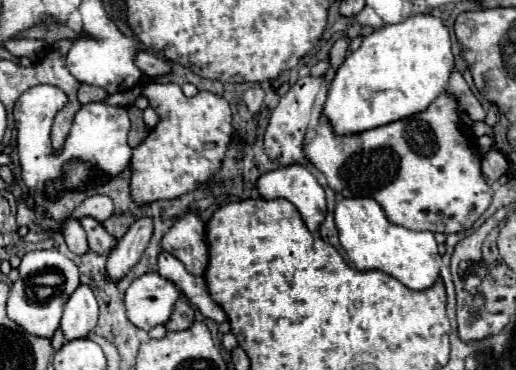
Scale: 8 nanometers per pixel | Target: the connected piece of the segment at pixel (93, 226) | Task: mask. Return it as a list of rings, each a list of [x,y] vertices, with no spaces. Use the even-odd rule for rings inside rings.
[[[86,216],[86,218],[82,218],[80,222],[82,222],[82,226],[84,226],[86,234],[88,234],[88,246],[90,246],[90,252],[108,256],[108,254],[116,248],[118,238],[112,236],[110,232],[106,232],[106,228],[104,228],[98,220]]]

